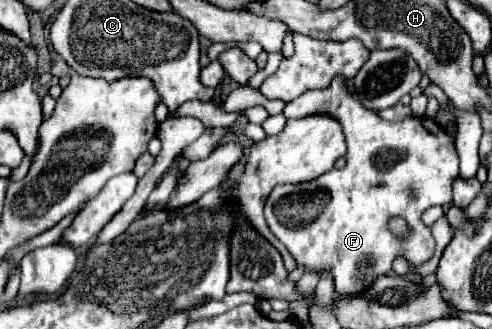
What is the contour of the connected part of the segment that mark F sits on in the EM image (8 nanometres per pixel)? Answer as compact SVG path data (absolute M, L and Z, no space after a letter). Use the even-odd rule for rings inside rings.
M338 78L332 80L330 88L326 90L304 92L286 104L284 116L302 118L314 112L336 116L342 122L348 142L346 166L342 170L330 170L310 182L278 184L266 200L264 216L274 236L294 256L296 266L302 266L306 272L316 272L318 276L332 274L336 296L360 296L366 292L366 288L370 288L370 284L374 284L378 276L386 276L392 270L392 260L396 256L402 254L412 264L422 264L434 254L434 238L430 228L422 222L422 214L430 206L444 206L452 202L452 180L458 176L458 154L454 140L446 132L440 132L440 126L434 120L422 118L420 126L416 116L402 122L386 122L376 112L362 108L362 104L346 92L344 82L346 78ZM394 214L406 218L412 228L412 236L404 242L394 238L388 230L388 218Z

